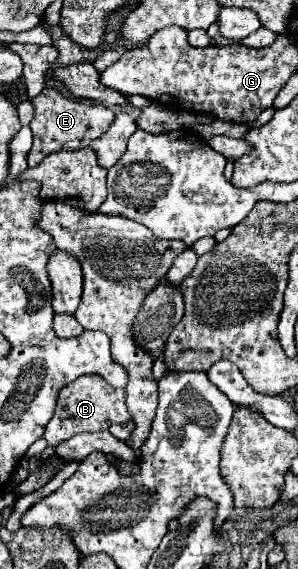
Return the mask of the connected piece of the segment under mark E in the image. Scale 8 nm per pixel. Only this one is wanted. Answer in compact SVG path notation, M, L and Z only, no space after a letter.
M45 88L35 100L31 100L33 108L35 108L35 118L31 122L31 130L33 130L33 148L29 152L29 166L37 166L43 156L49 156L51 152L59 152L59 150L79 150L89 146L93 140L101 138L107 128L111 126L111 122L115 120L115 112L107 106L91 106L91 104L83 104L73 96L63 96L59 90L55 88Z

